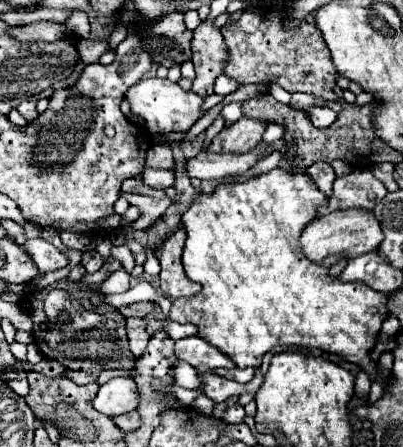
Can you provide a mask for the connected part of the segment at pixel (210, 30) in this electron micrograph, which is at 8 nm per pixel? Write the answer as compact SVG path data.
M203 21L193 31L193 65L197 71L197 77L193 81L193 91L201 97L207 97L213 93L215 79L223 73L229 55L227 45L223 41L223 35L219 29L213 27L213 21Z

